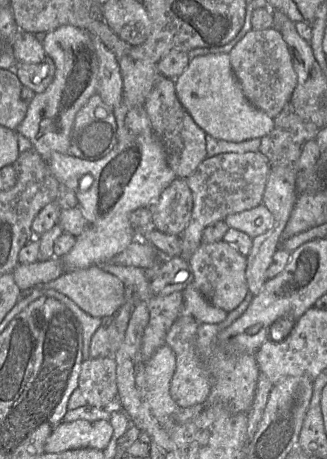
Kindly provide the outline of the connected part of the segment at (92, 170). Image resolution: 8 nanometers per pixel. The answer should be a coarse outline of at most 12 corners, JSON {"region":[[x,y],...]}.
{"region":[[154,134],[47,164],[88,221],[61,258],[104,264],[177,178]]}

